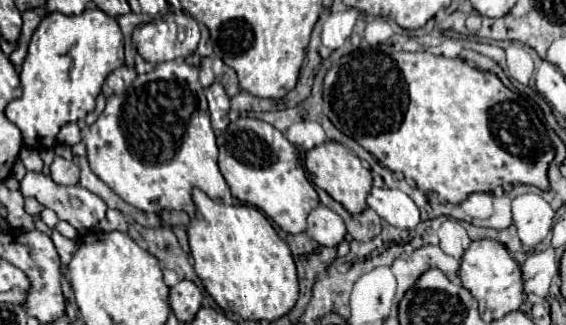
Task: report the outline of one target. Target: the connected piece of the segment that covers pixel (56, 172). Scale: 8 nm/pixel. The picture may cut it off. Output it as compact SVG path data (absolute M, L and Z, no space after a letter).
M55 156L49 172L57 184L77 184L79 182L79 168L75 166L75 162L65 160L61 156Z

